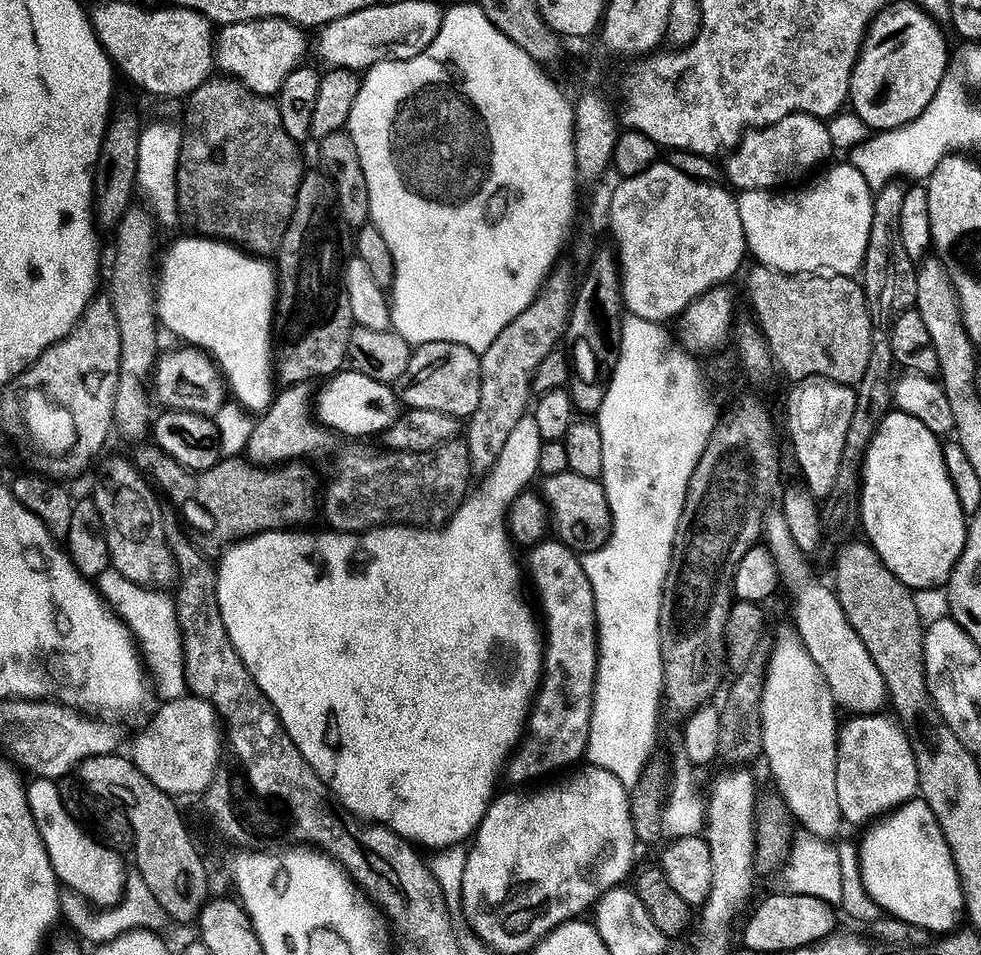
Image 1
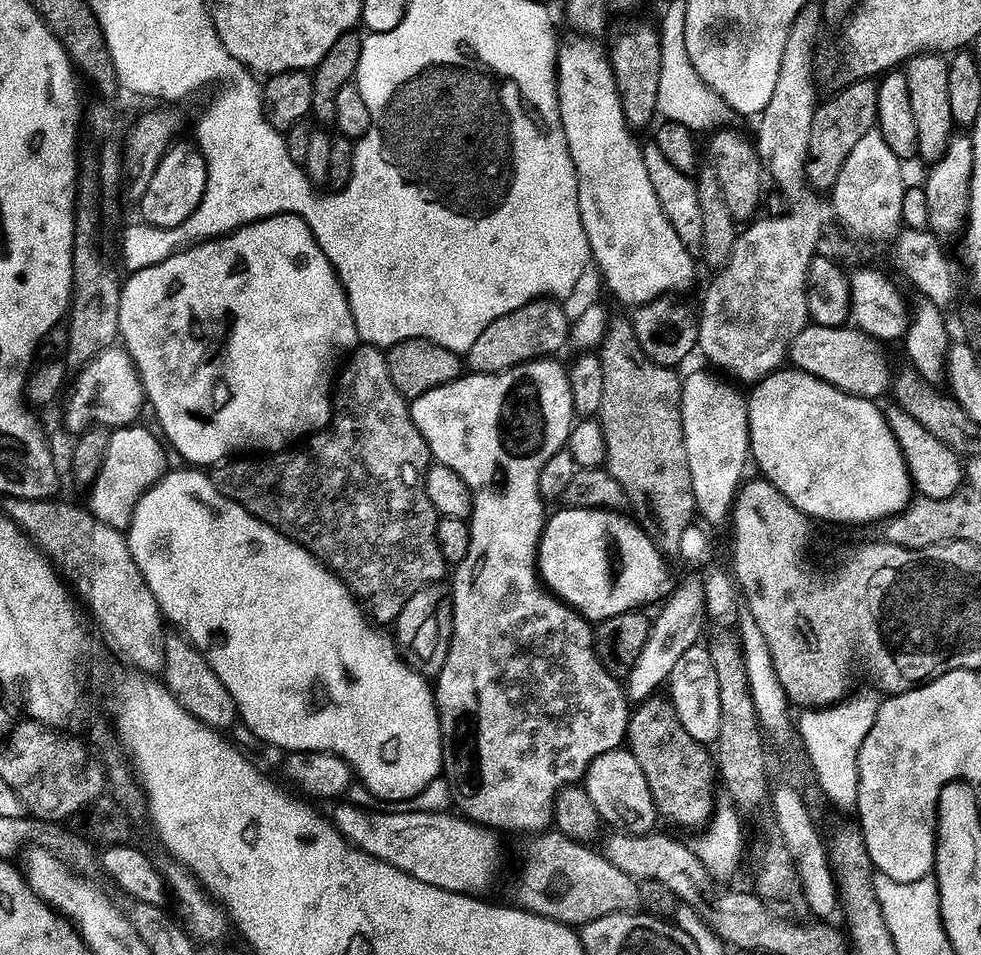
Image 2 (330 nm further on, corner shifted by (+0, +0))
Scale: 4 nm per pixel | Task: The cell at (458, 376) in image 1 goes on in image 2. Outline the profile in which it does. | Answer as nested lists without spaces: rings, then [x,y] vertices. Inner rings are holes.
[[[539,298],[532,300],[520,309],[512,310],[508,314],[495,318],[478,335],[474,344],[466,353],[466,364],[472,372],[505,372],[514,366],[524,364],[527,360],[538,360],[541,358],[552,358],[557,355],[556,351],[570,340],[570,316],[564,313],[565,306],[552,298]]]

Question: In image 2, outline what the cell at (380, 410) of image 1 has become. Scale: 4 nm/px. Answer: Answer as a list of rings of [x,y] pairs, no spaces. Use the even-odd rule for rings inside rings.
[[[541,358],[527,360],[505,372],[462,374],[454,382],[434,386],[434,390],[426,390],[426,394],[411,397],[410,400],[412,421],[427,442],[431,459],[437,464],[450,466],[450,470],[454,470],[454,474],[458,474],[462,482],[466,482],[472,494],[470,554],[466,554],[466,558],[462,558],[462,562],[455,565],[453,572],[456,573],[452,576],[452,584],[450,583],[453,606],[452,641],[445,665],[434,677],[436,713],[440,719],[442,776],[452,788],[455,807],[460,807],[461,809],[457,809],[472,823],[483,824],[485,828],[493,830],[502,828],[506,832],[528,832],[527,834],[543,833],[552,824],[556,795],[571,784],[580,784],[590,762],[594,762],[598,754],[606,754],[606,750],[614,750],[625,743],[630,715],[630,704],[621,681],[604,667],[600,655],[596,653],[593,625],[573,608],[562,606],[561,601],[544,587],[536,566],[536,550],[540,546],[540,534],[544,530],[546,519],[546,504],[538,494],[538,474],[542,466],[546,466],[548,459],[567,445],[574,425],[572,384],[568,380],[568,368],[560,365],[558,361],[556,358]]]

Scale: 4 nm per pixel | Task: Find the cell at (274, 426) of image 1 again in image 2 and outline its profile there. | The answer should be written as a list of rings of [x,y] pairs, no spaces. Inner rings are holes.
[[[361,343],[352,349],[347,360],[334,384],[332,419],[327,428],[312,433],[303,442],[297,443],[287,450],[264,454],[256,458],[260,460],[236,460],[240,458],[232,458],[227,462],[221,462],[215,465],[214,472],[218,477],[217,487],[223,496],[238,502],[246,511],[252,512],[254,518],[266,522],[271,528],[278,530],[284,536],[289,536],[296,544],[302,545],[307,552],[312,553],[320,563],[328,565],[335,572],[336,577],[360,601],[365,613],[377,625],[388,626],[395,621],[399,612],[416,591],[444,580],[442,578],[444,571],[446,571],[446,565],[442,558],[442,550],[438,550],[438,538],[436,537],[438,517],[434,510],[434,502],[430,502],[430,498],[426,498],[426,490],[424,489],[424,474],[428,470],[430,453],[428,444],[422,438],[418,426],[414,426],[409,401],[396,389],[394,382],[390,382],[387,355],[373,344]],[[368,376],[380,376],[380,384],[375,384],[374,381],[368,380]]]

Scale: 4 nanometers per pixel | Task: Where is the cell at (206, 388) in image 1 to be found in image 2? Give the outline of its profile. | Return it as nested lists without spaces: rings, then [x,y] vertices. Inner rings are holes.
[[[115,344],[104,348],[90,363],[83,365],[79,372],[70,398],[66,404],[64,418],[72,434],[78,434],[92,425],[110,430],[133,425],[146,406],[144,387],[136,366],[123,345]]]

